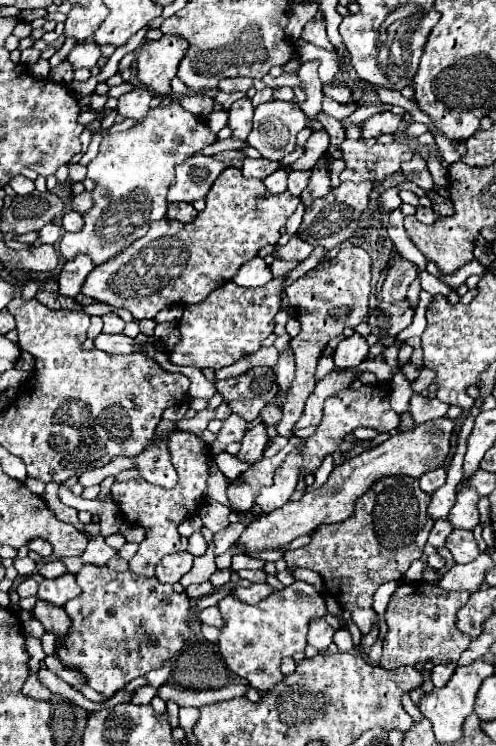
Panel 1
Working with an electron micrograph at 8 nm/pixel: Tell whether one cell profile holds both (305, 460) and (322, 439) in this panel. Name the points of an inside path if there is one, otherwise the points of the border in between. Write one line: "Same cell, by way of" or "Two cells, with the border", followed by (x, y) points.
Same cell, by way of (318, 452)

